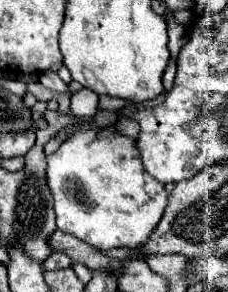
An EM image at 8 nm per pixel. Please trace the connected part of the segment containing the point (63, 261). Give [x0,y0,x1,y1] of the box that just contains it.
[43,251,71,271]

